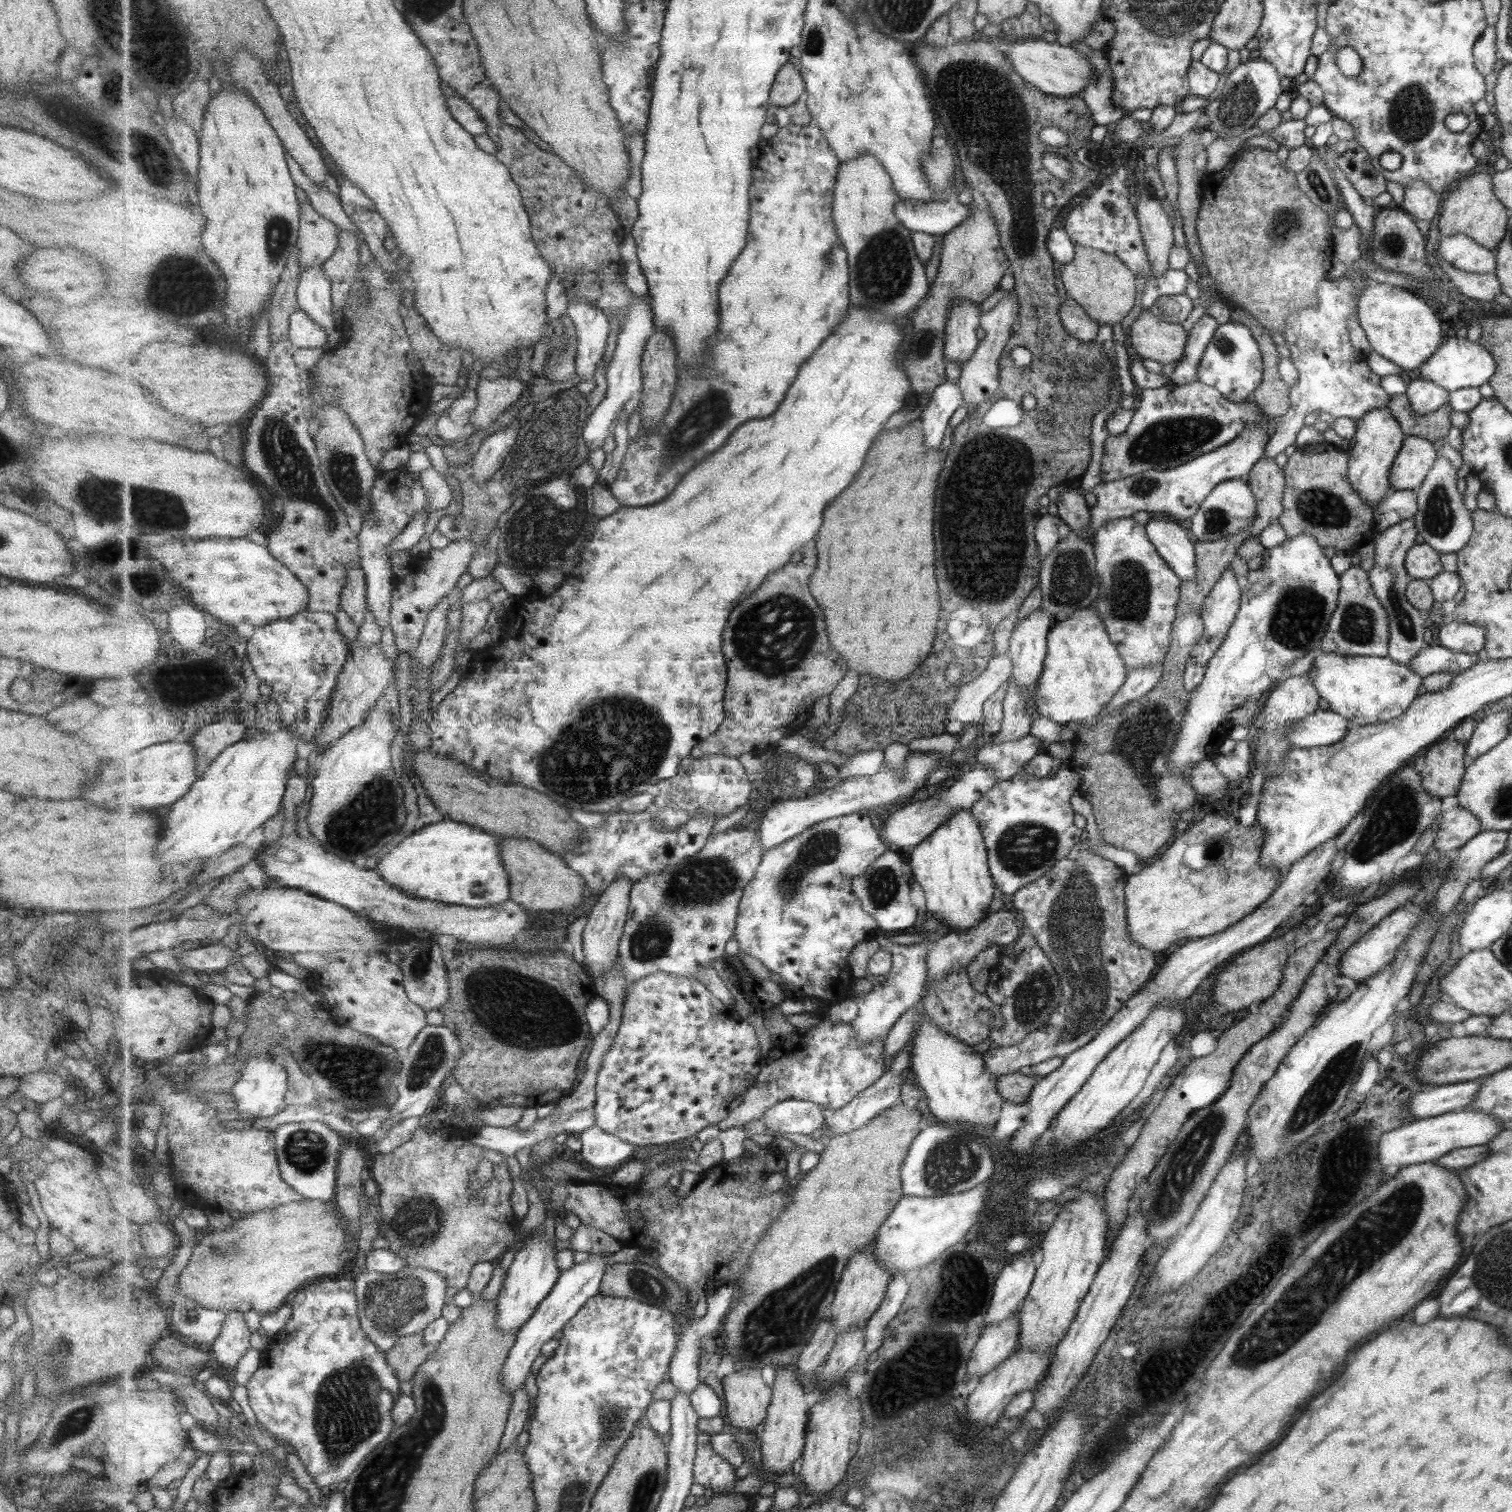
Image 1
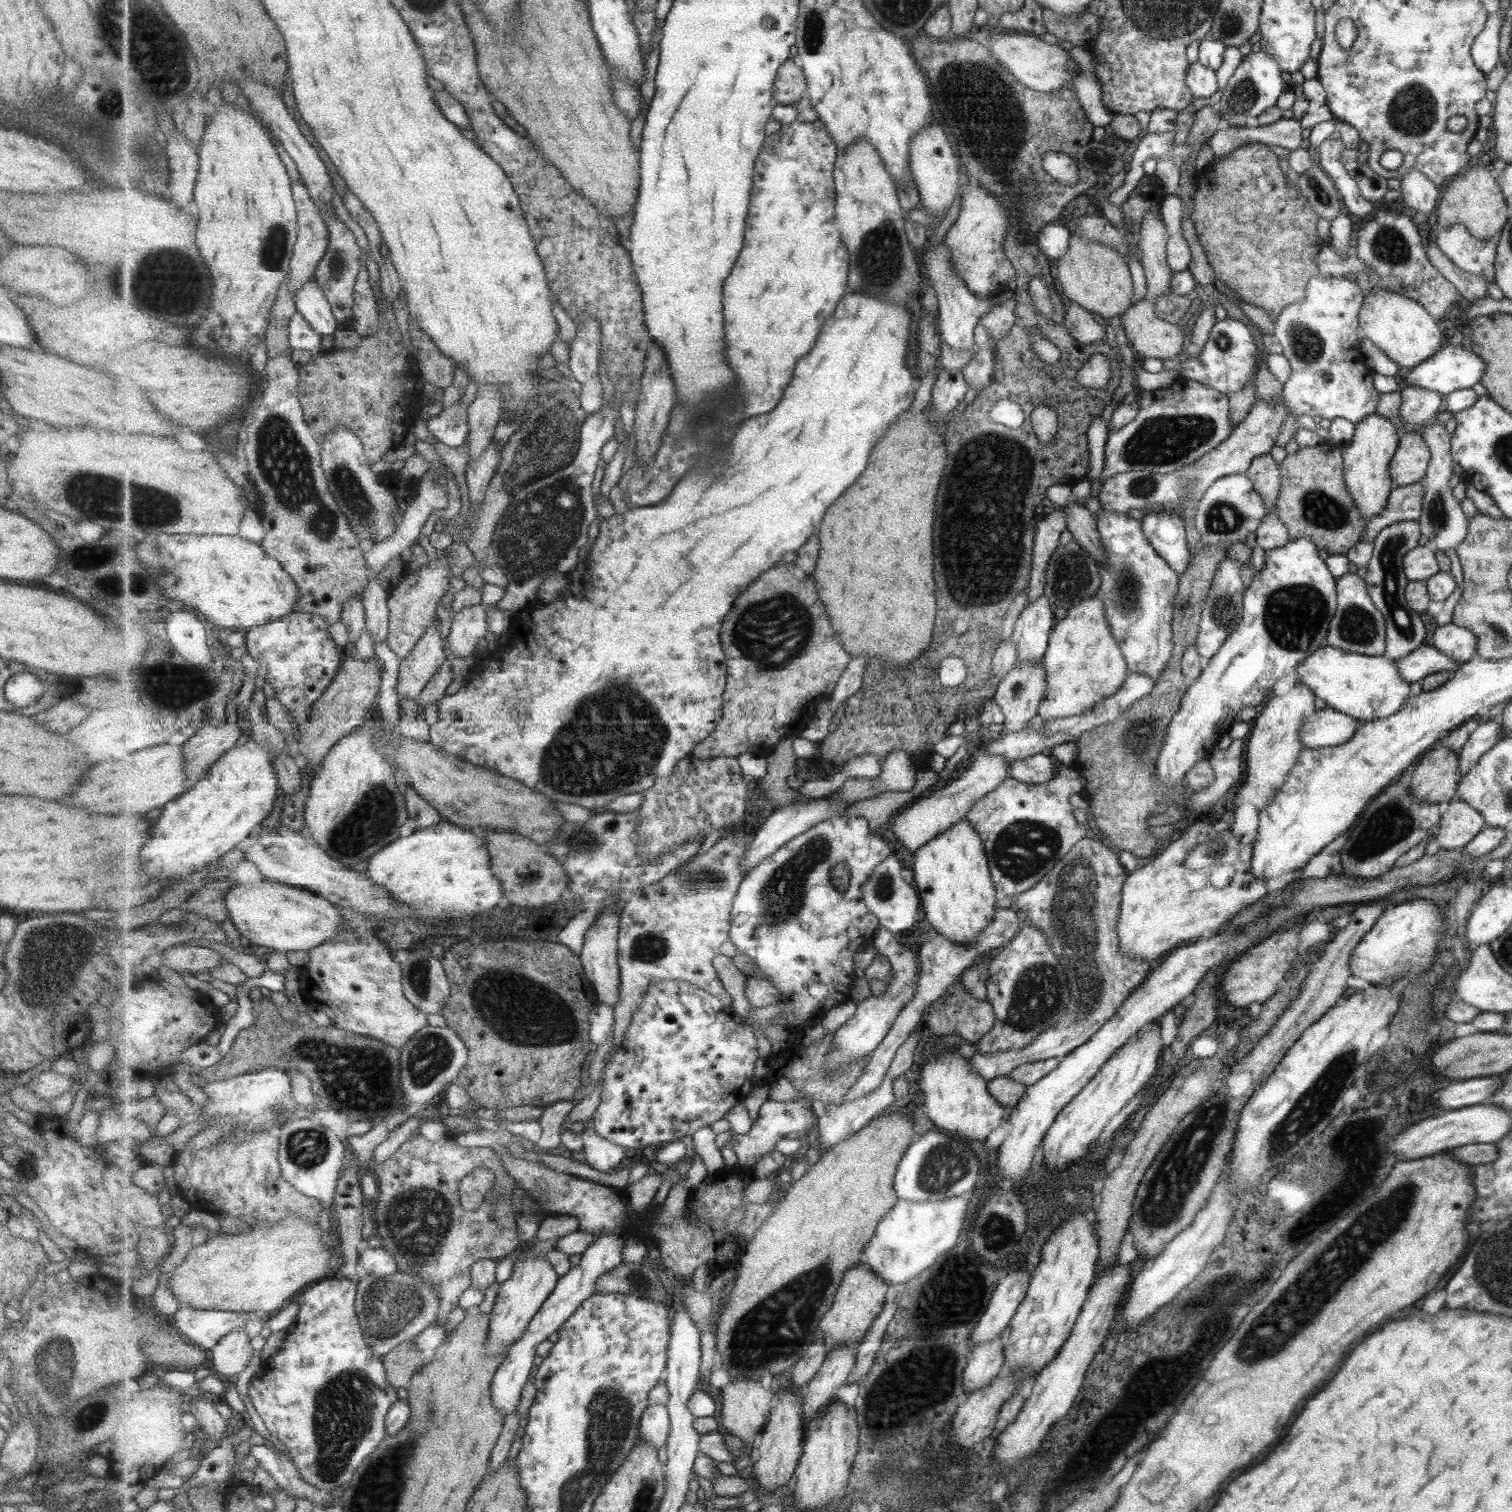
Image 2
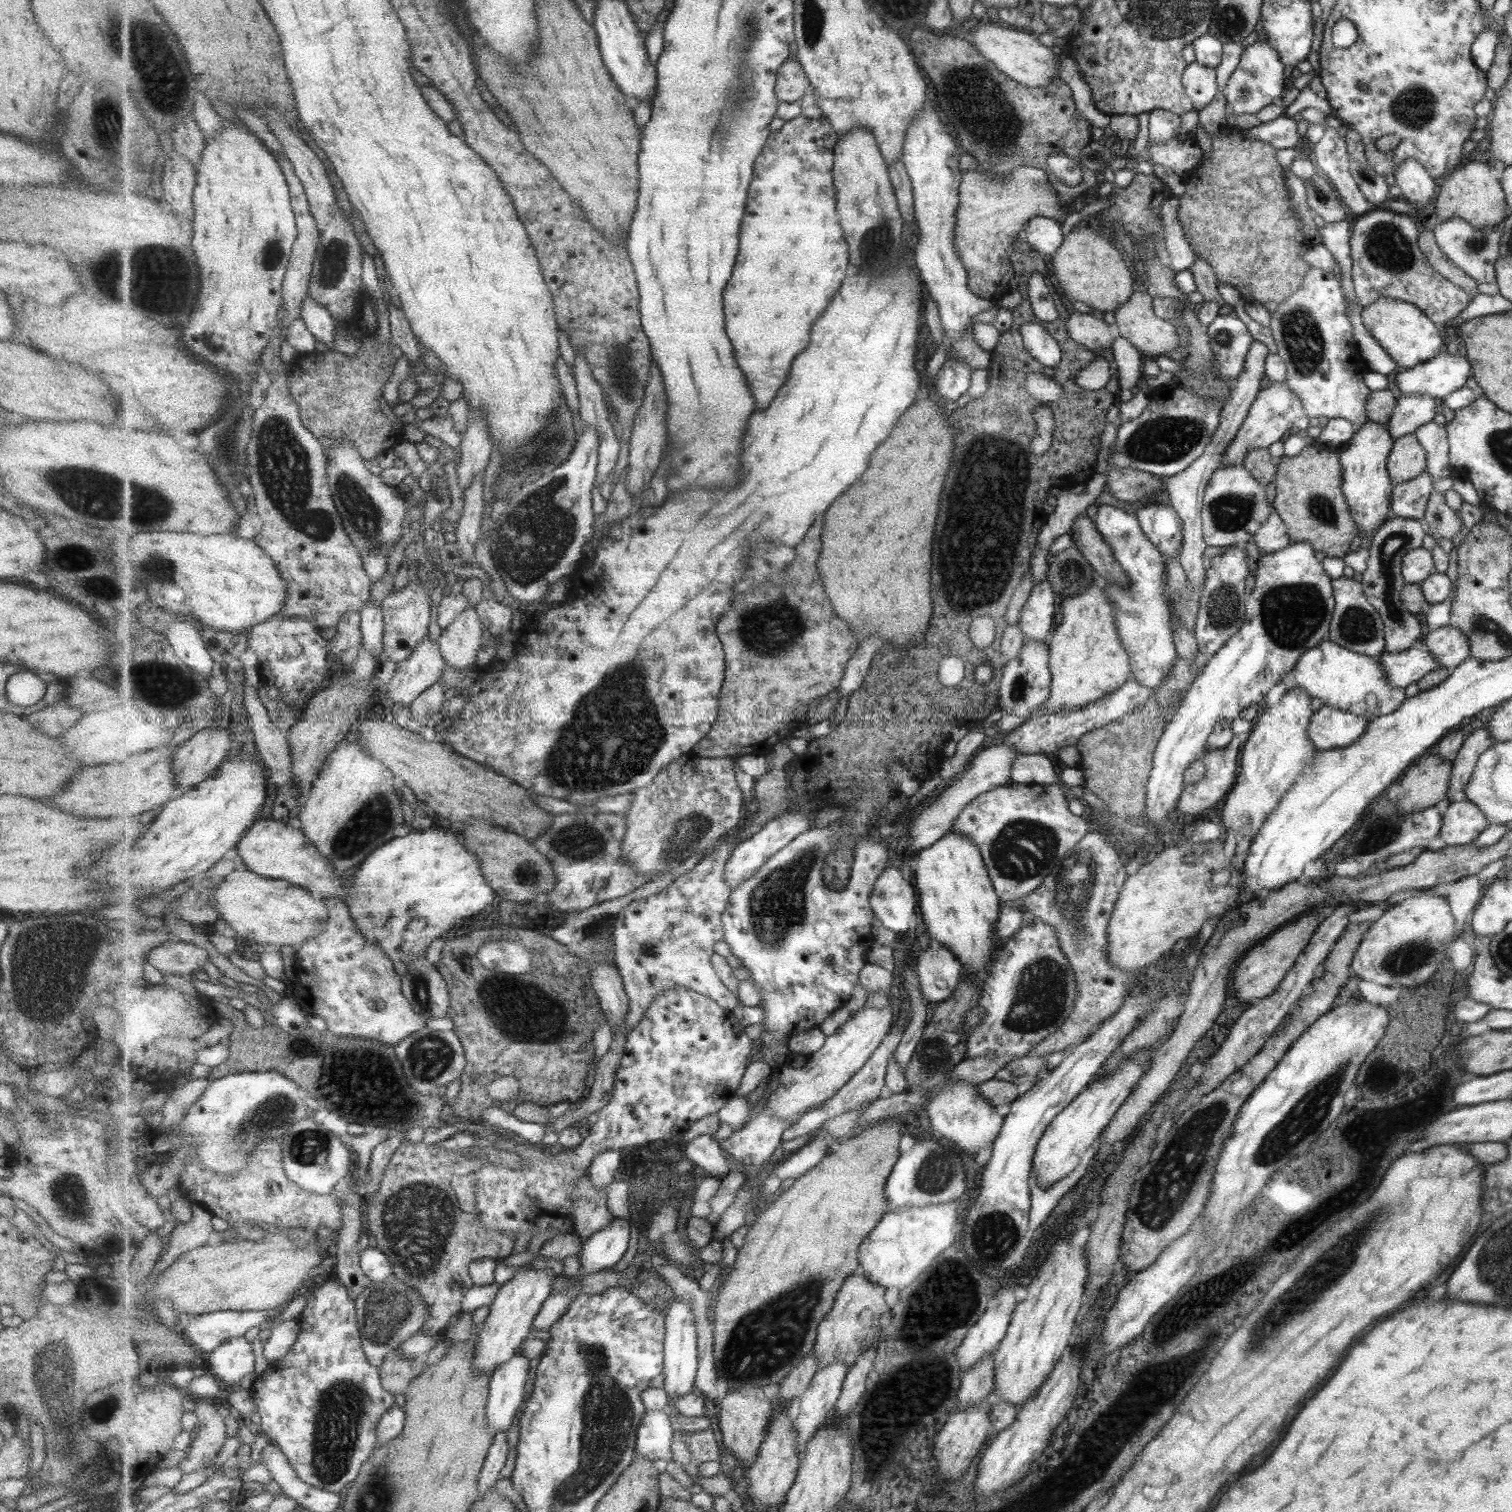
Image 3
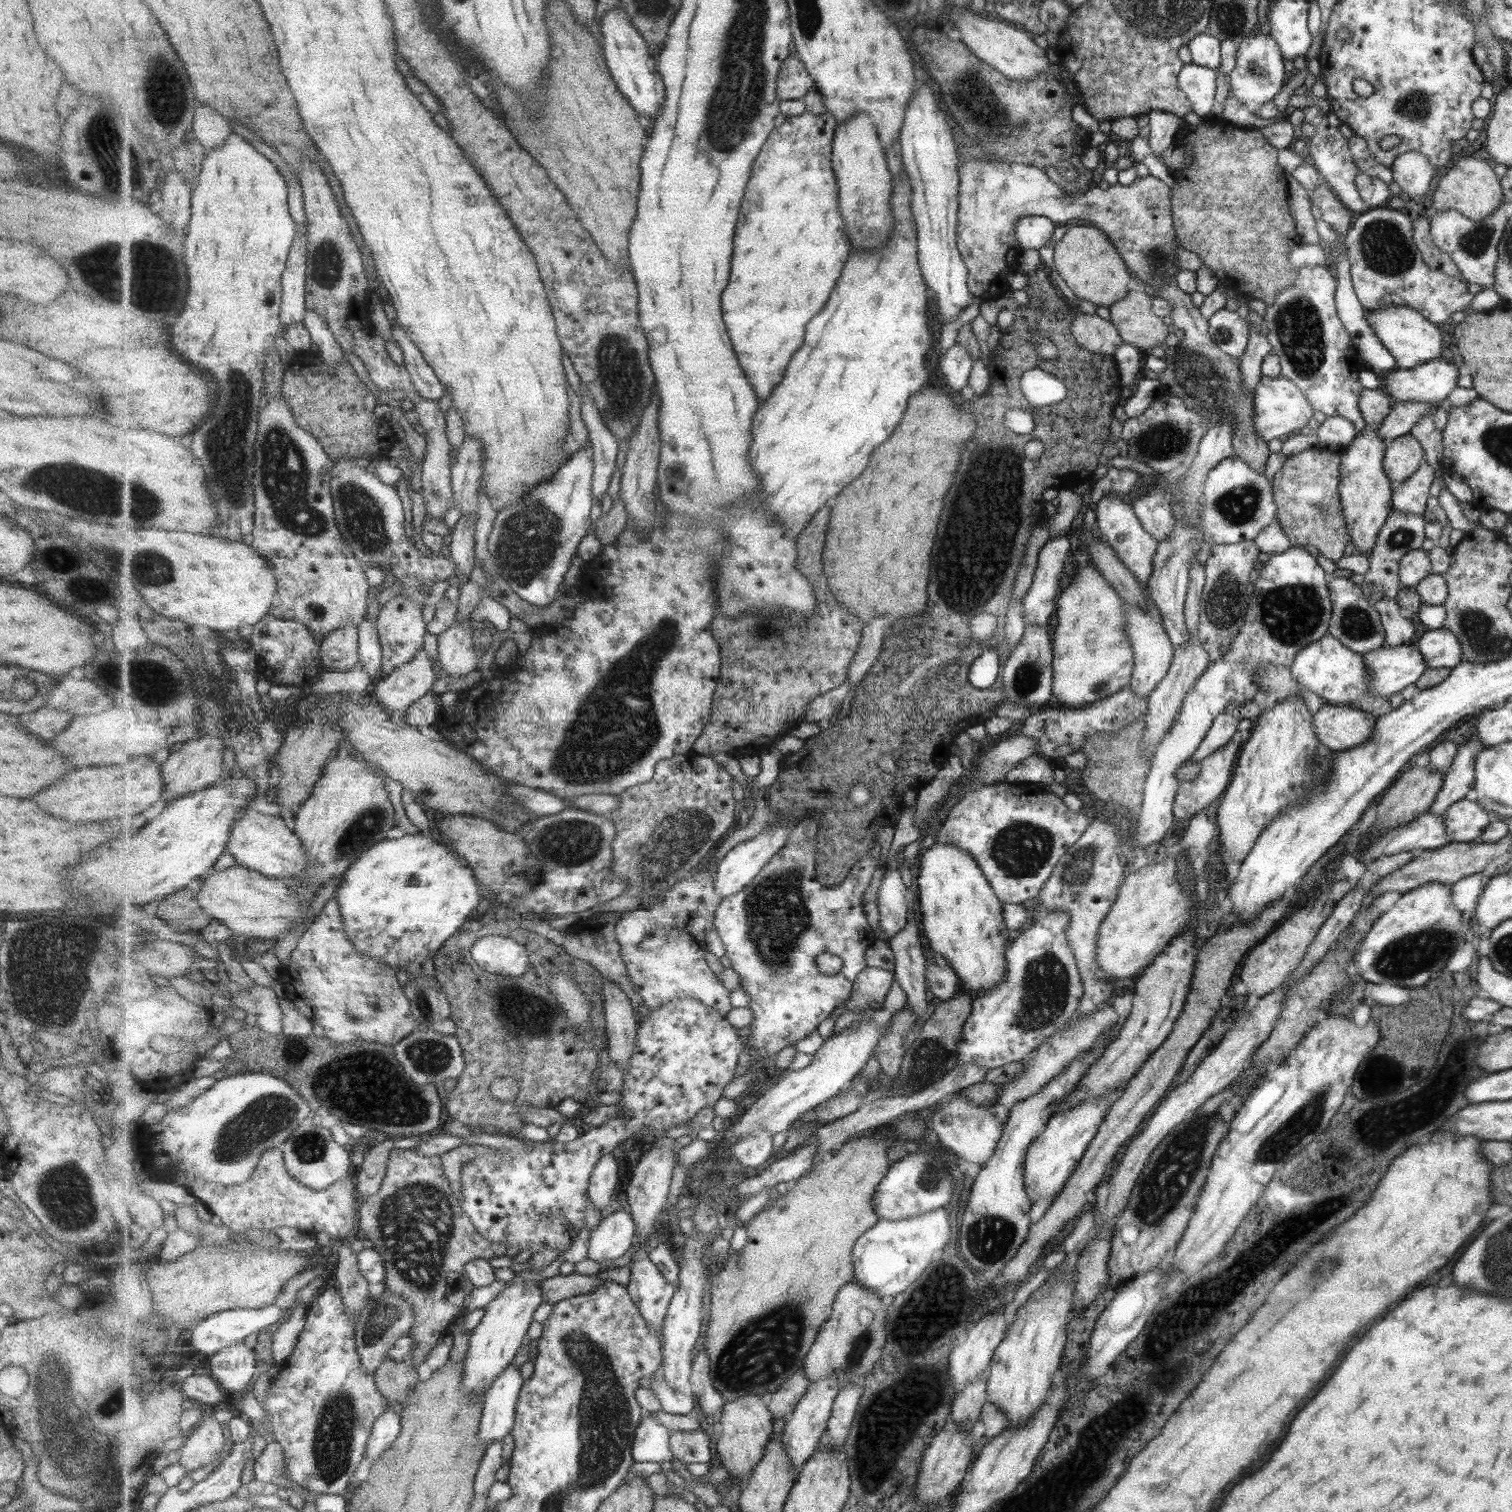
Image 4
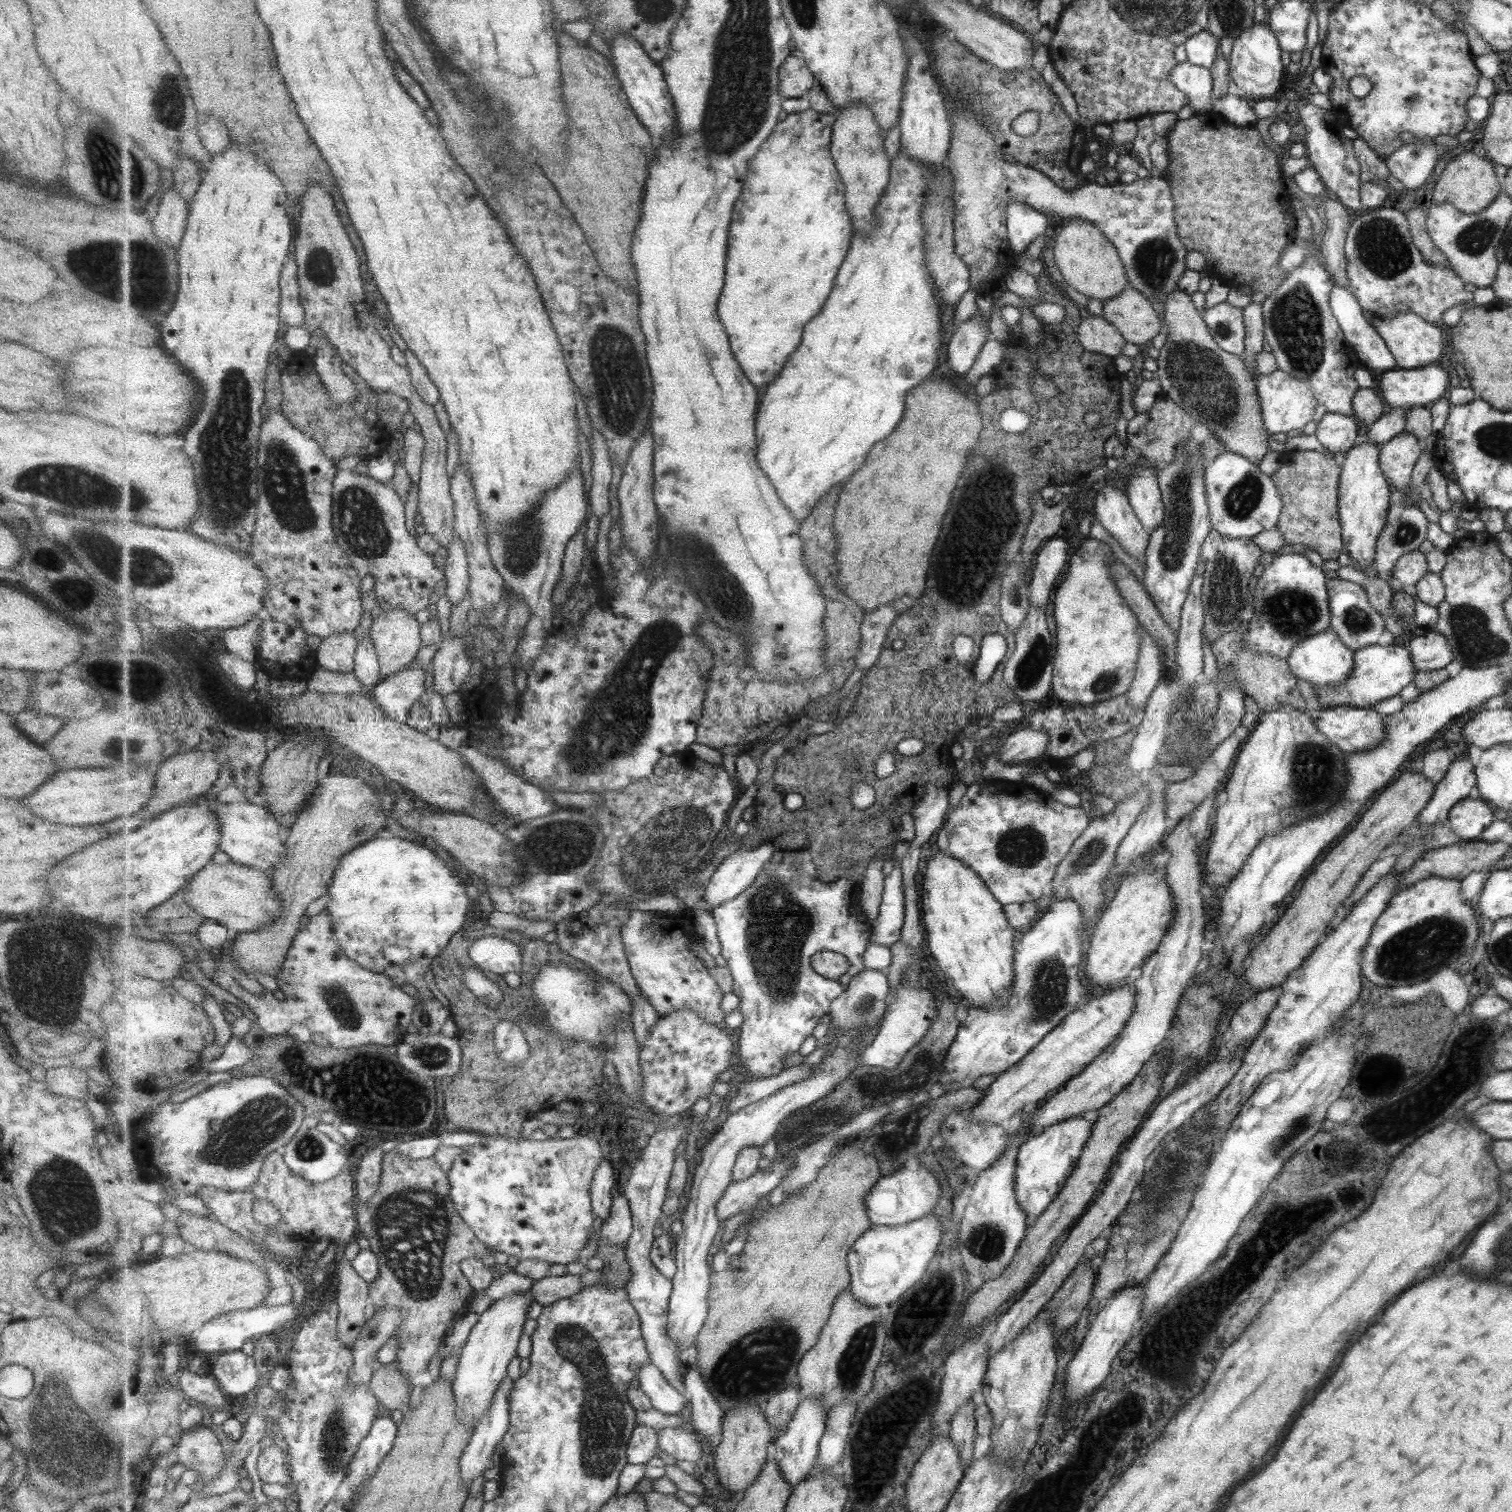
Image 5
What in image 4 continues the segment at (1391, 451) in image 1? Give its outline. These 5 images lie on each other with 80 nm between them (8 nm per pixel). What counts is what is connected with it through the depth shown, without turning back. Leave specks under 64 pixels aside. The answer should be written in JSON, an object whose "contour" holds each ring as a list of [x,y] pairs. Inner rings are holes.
{"contour":[[[1365,428],[1365,433],[1355,437],[1340,455],[1340,504],[1345,518],[1345,532],[1355,547],[1355,554],[1369,558],[1371,548],[1385,520],[1392,512],[1394,485],[1385,476],[1383,469],[1384,441],[1376,432]]]}

